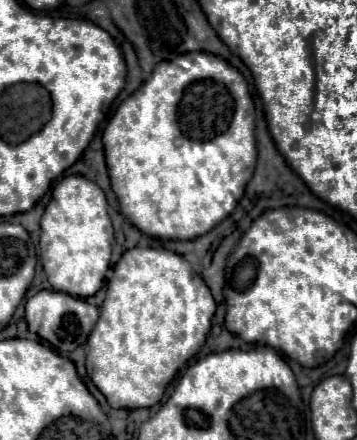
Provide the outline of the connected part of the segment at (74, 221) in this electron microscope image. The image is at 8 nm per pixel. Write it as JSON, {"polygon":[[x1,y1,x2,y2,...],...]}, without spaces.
{"polygon":[[68,175,52,189,52,199,40,219,40,261,56,291,72,297,94,295,104,281,112,253,112,221,106,211,104,191,82,175]]}

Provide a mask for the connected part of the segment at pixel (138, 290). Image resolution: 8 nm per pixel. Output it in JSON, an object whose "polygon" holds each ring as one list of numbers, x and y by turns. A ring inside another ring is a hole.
{"polygon":[[134,247,128,249,114,267,114,279,108,283,106,299,100,307,100,319,88,335,86,371,94,385,106,395,114,409,138,409,156,405,164,391,200,351,210,331,216,301,202,275,178,253,168,249]]}

